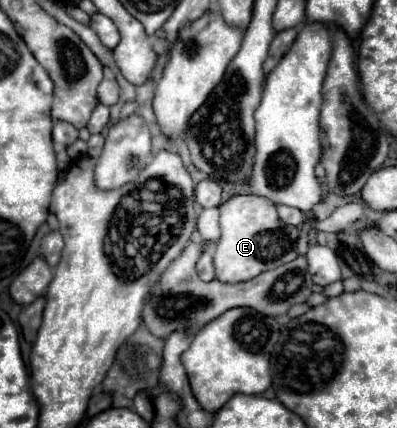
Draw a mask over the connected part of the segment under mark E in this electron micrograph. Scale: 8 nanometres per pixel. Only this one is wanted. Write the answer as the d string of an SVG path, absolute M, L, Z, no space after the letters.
M236 195L228 199L226 203L220 205L220 229L222 235L216 243L214 251L214 267L216 267L216 279L224 283L240 283L240 281L250 281L252 277L264 273L266 269L276 269L288 261L294 261L298 253L294 255L294 243L298 241L300 227L286 225L276 211L276 205L268 201L266 197L256 197L256 195Z

